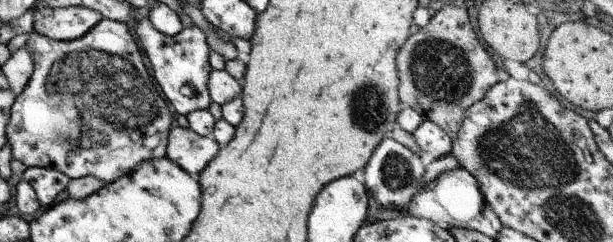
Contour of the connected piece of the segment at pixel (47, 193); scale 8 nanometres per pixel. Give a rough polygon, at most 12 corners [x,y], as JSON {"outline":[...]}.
{"outline":[[49,167],[26,168],[19,177],[42,209],[53,205],[69,181]]}

